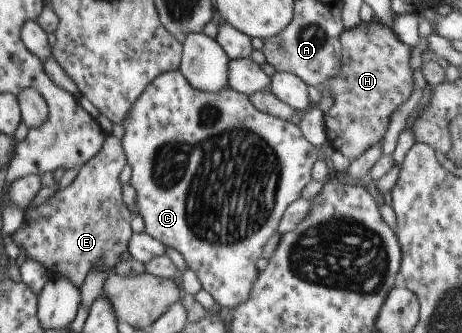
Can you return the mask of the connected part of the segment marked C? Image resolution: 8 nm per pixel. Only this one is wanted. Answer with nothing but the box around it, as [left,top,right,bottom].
[123,69,320,308]

